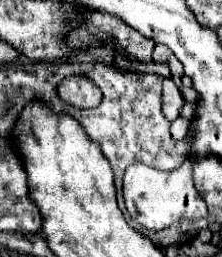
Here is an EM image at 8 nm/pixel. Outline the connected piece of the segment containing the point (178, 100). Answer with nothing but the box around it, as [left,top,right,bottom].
[162,81,184,121]

